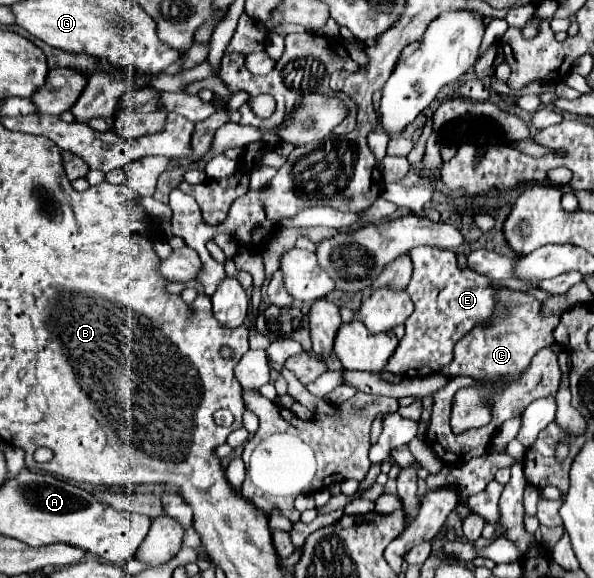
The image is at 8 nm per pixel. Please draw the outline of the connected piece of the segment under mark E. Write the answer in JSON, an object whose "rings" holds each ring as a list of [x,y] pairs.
{"rings":[[[417,247],[409,255],[413,259],[413,275],[407,285],[407,293],[415,311],[405,321],[405,335],[385,371],[401,373],[405,377],[425,377],[439,373],[453,361],[455,343],[473,327],[479,323],[491,323],[495,317],[499,287],[493,287],[493,279],[487,275],[479,275],[469,267],[461,269],[457,265],[457,255],[449,249]]]}

